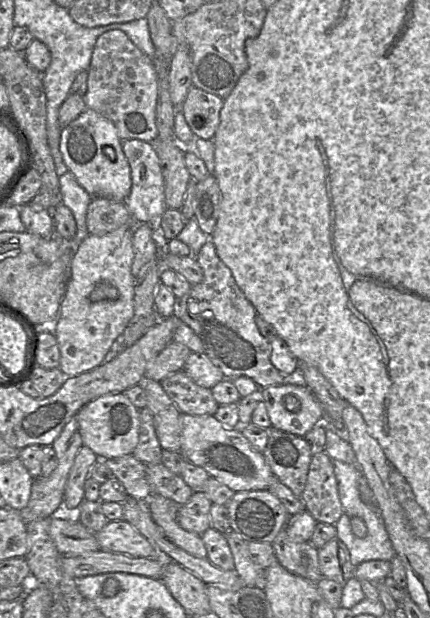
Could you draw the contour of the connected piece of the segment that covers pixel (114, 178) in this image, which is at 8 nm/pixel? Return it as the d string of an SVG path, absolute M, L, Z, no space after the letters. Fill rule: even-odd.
M86 108L77 119L62 128L60 151L63 161L77 182L92 196L124 202L132 187L130 165L122 148L122 140L116 126L96 111ZM110 146L115 151L115 160L111 160L103 151Z

